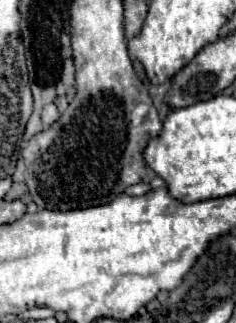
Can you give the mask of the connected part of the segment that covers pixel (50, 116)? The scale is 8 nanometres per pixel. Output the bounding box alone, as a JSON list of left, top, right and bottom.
[43,103,59,127]

